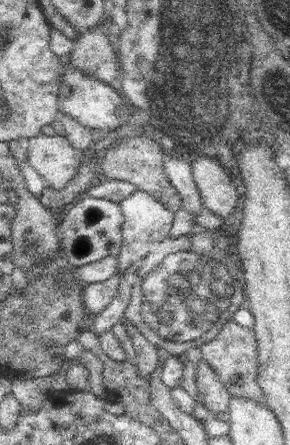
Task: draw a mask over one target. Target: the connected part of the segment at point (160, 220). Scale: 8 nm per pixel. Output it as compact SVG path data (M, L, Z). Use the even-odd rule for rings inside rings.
M133 191L127 199L123 199L121 203L121 213L123 213L123 227L121 227L121 251L119 251L119 267L117 271L131 275L131 269L139 263L139 259L143 259L145 255L149 255L149 251L161 243L163 239L169 237L171 225L173 225L173 213L161 203L157 201L153 195L145 193L145 191Z

